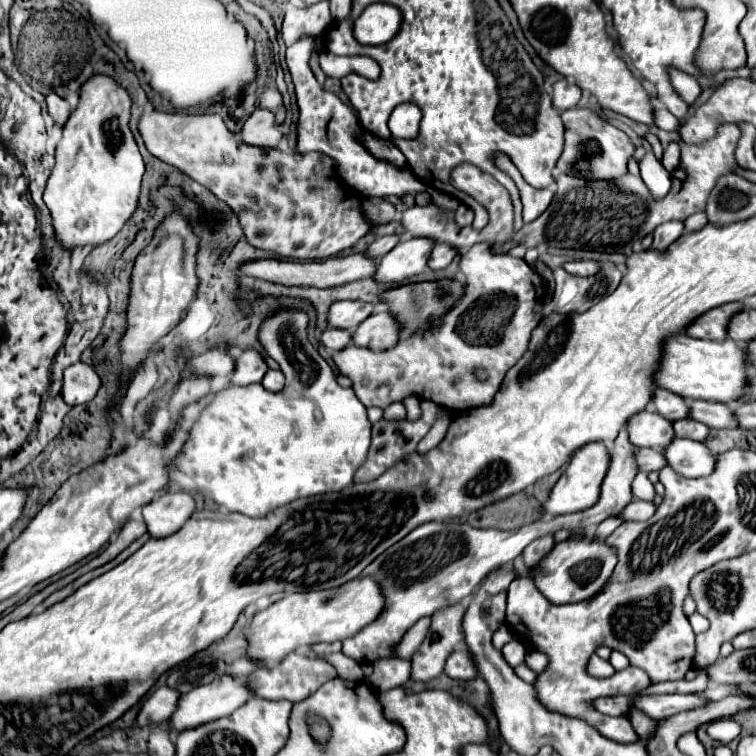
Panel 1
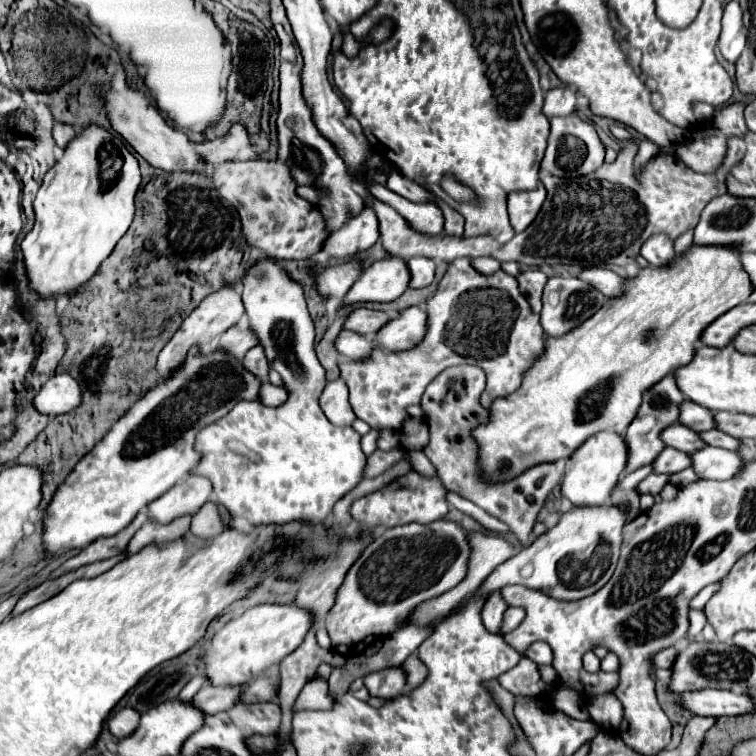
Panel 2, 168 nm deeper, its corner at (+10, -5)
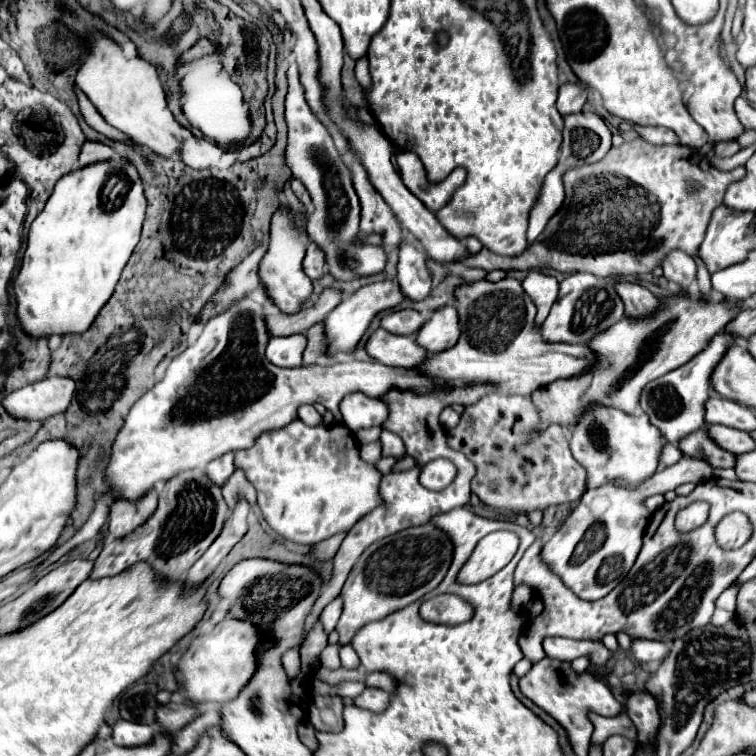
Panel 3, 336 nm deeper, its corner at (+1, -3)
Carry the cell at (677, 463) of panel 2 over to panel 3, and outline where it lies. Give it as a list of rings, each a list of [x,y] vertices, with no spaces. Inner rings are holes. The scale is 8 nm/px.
[[[701,428],[699,432],[689,434],[687,438],[683,438],[679,442],[679,450],[683,452],[683,456],[695,456],[701,460],[707,460],[713,468],[733,468],[735,464],[735,456],[721,450]]]

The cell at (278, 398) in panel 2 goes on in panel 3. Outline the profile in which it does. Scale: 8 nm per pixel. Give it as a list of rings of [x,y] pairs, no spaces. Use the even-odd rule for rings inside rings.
[[[301,404],[299,406],[299,418],[307,424],[307,426],[315,426],[315,424],[319,424],[323,418],[321,418],[321,414],[311,406],[311,404]]]

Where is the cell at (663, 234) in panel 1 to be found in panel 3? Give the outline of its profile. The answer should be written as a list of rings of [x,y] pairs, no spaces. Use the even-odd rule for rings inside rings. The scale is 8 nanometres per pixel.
[[[675,250],[675,252],[669,252],[663,258],[663,274],[665,274],[665,278],[677,282],[683,290],[689,288],[689,284],[695,278],[695,272],[697,272],[695,260],[691,256],[687,256],[685,252]]]

